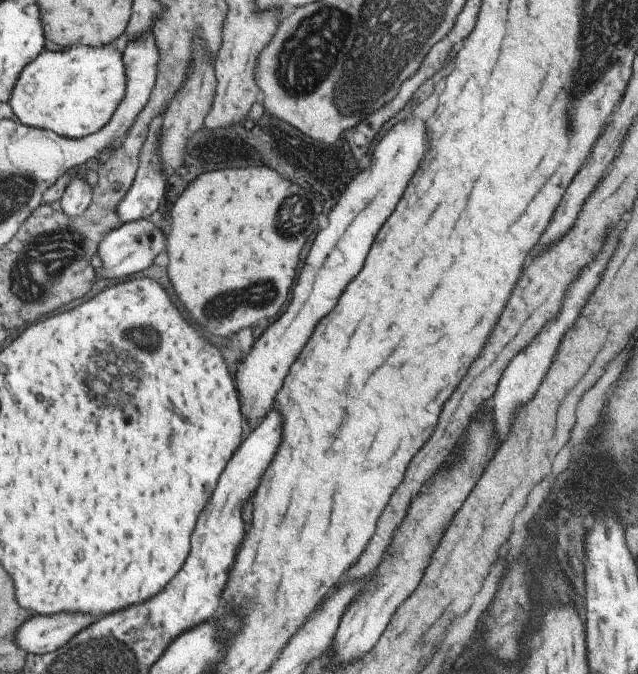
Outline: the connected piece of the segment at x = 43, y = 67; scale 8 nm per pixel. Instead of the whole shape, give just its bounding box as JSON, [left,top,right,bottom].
[8,43,125,139]

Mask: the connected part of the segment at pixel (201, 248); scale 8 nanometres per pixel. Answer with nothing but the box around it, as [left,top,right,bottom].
[165,166,319,336]

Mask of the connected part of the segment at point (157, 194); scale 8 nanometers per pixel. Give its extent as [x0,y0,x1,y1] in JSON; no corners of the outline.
[117,112,165,223]

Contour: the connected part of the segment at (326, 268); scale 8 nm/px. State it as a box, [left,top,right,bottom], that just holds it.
[235,116,429,420]

